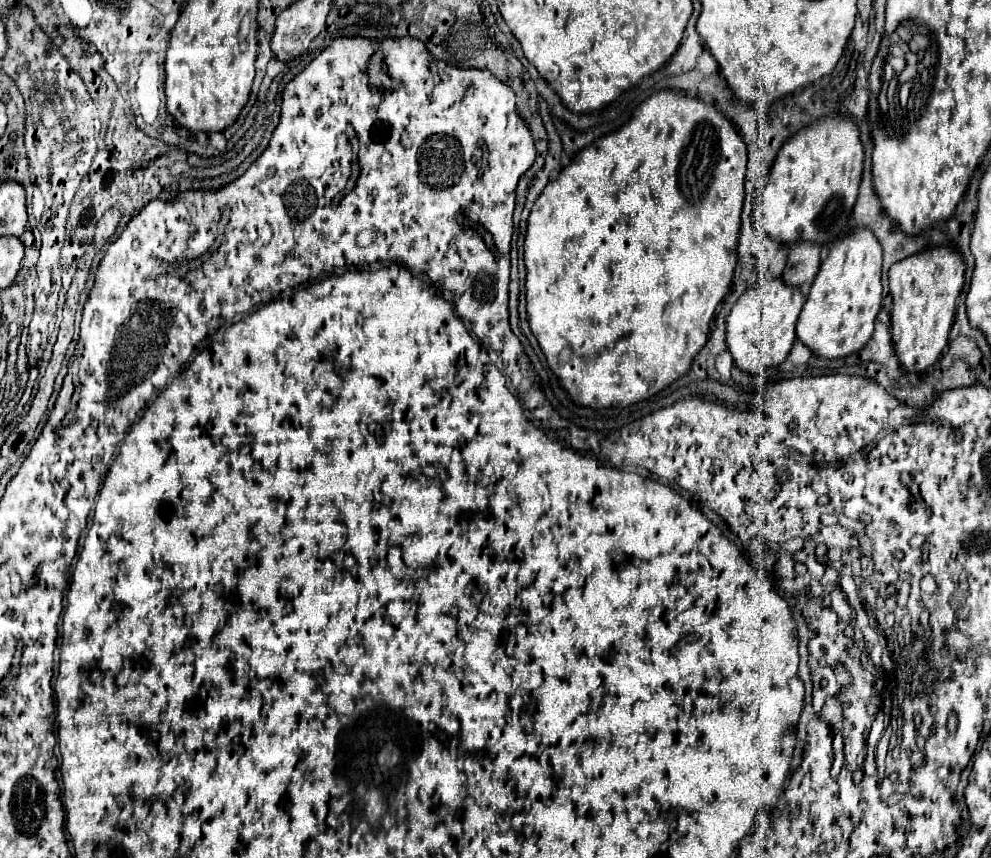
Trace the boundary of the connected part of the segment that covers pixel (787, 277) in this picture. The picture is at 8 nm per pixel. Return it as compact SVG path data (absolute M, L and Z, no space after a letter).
M795 242L789 246L787 266L783 270L783 282L791 286L811 284L815 274L819 272L819 246L813 242Z

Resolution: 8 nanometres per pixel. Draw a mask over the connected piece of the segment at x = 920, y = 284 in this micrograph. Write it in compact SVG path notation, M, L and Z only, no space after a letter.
M951 246L917 252L905 260L899 260L897 264L893 264L889 268L889 288L891 288L891 296L893 296L891 338L893 338L895 354L905 370L923 372L937 362L937 356L947 346L947 334L949 334L949 328L955 318L955 302L957 302L957 296L961 294L963 282L965 282L965 262L963 262L961 254L957 250L953 250Z

